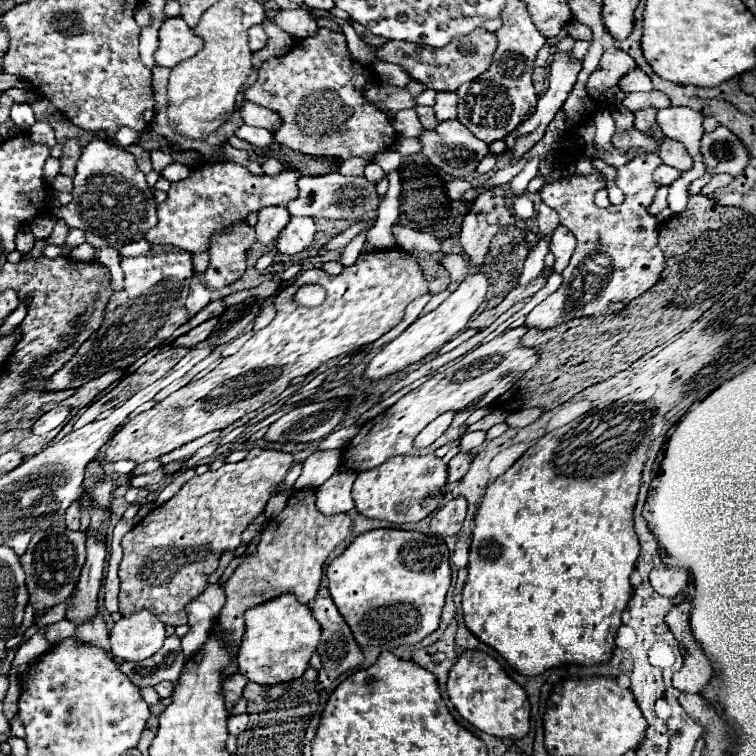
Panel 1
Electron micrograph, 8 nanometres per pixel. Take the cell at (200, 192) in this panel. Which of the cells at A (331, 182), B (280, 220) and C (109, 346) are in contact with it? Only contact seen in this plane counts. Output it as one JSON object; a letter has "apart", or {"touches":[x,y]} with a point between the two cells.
{"A":{"touches":[297,193]},"B":{"touches":[271,205]},"C":{"touches":[175,246]}}

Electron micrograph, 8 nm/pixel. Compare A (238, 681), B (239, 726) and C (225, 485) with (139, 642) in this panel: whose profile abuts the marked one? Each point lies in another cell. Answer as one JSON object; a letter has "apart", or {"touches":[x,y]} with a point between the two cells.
{"A":"apart","B":"apart","C":{"touches":[147,610]}}

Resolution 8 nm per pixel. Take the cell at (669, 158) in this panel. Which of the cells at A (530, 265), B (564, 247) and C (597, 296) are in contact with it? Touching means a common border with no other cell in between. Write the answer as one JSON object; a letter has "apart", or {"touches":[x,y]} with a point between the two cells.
{"A":"apart","B":"apart","C":{"touches":[659,157]}}

